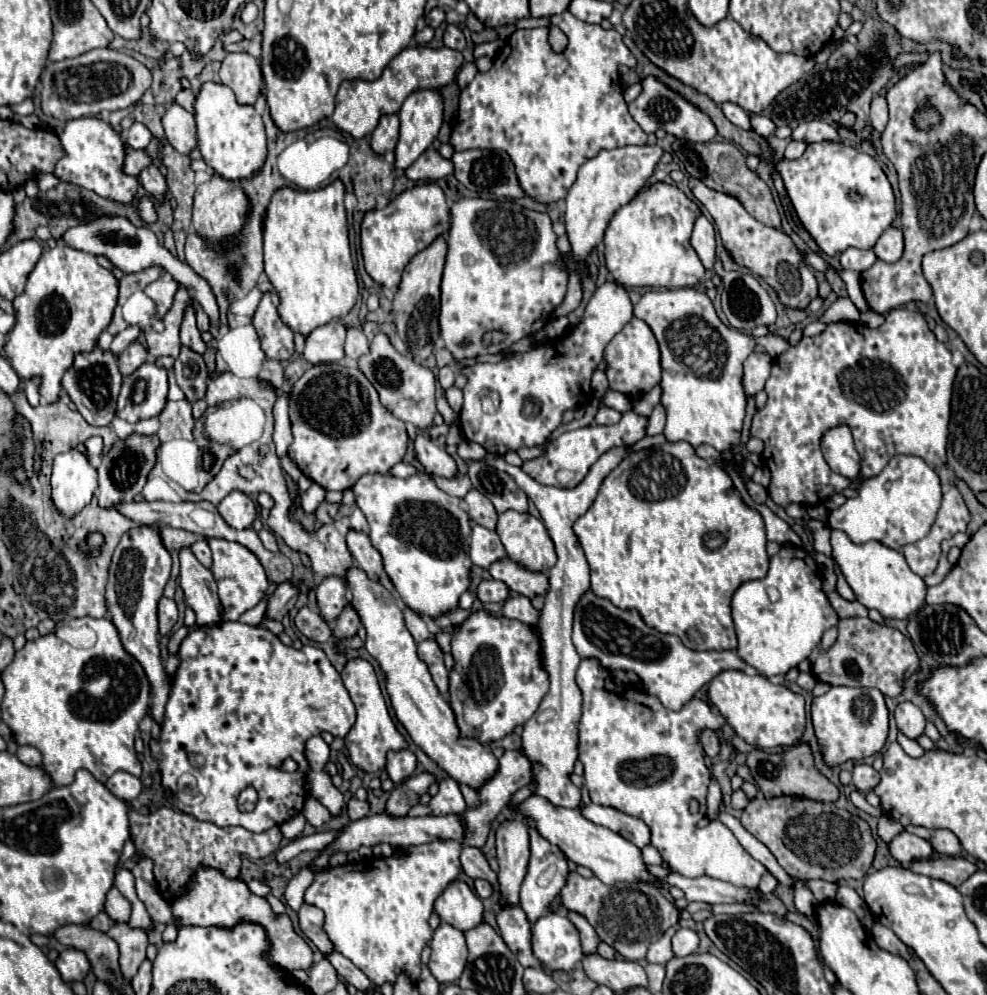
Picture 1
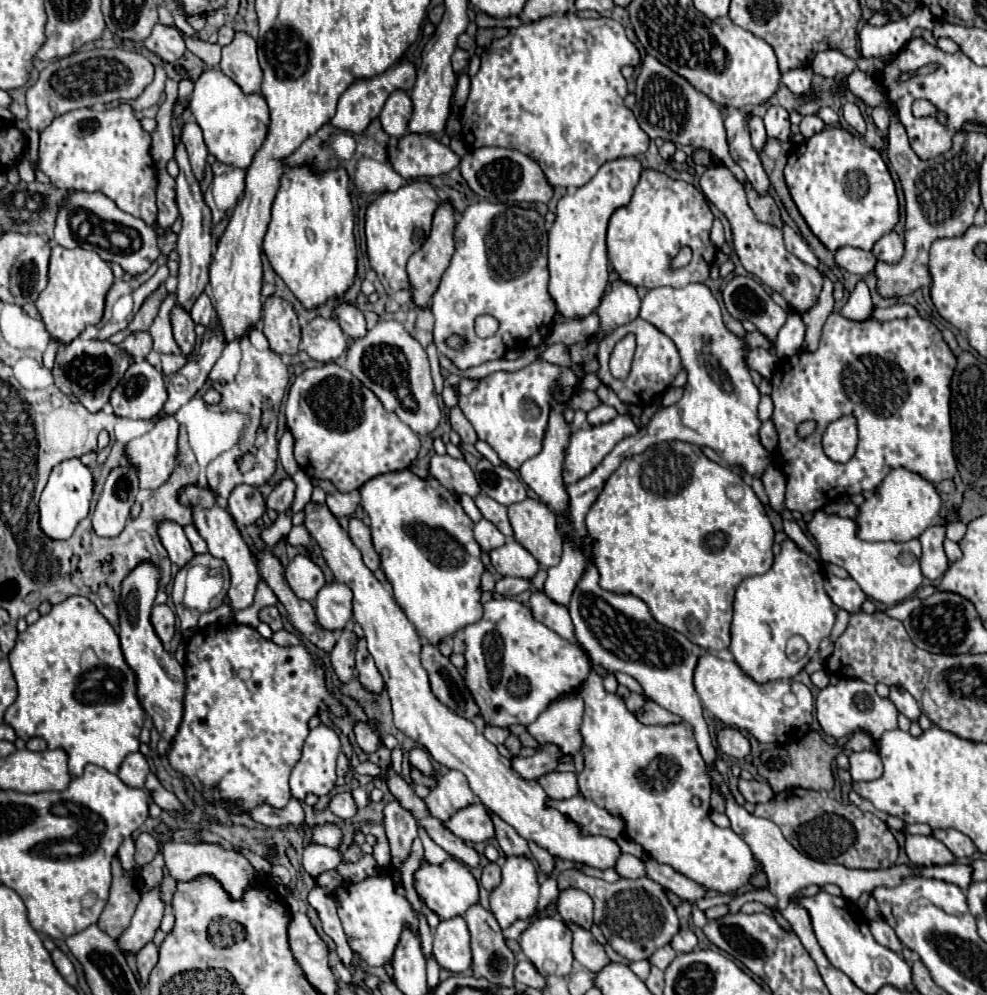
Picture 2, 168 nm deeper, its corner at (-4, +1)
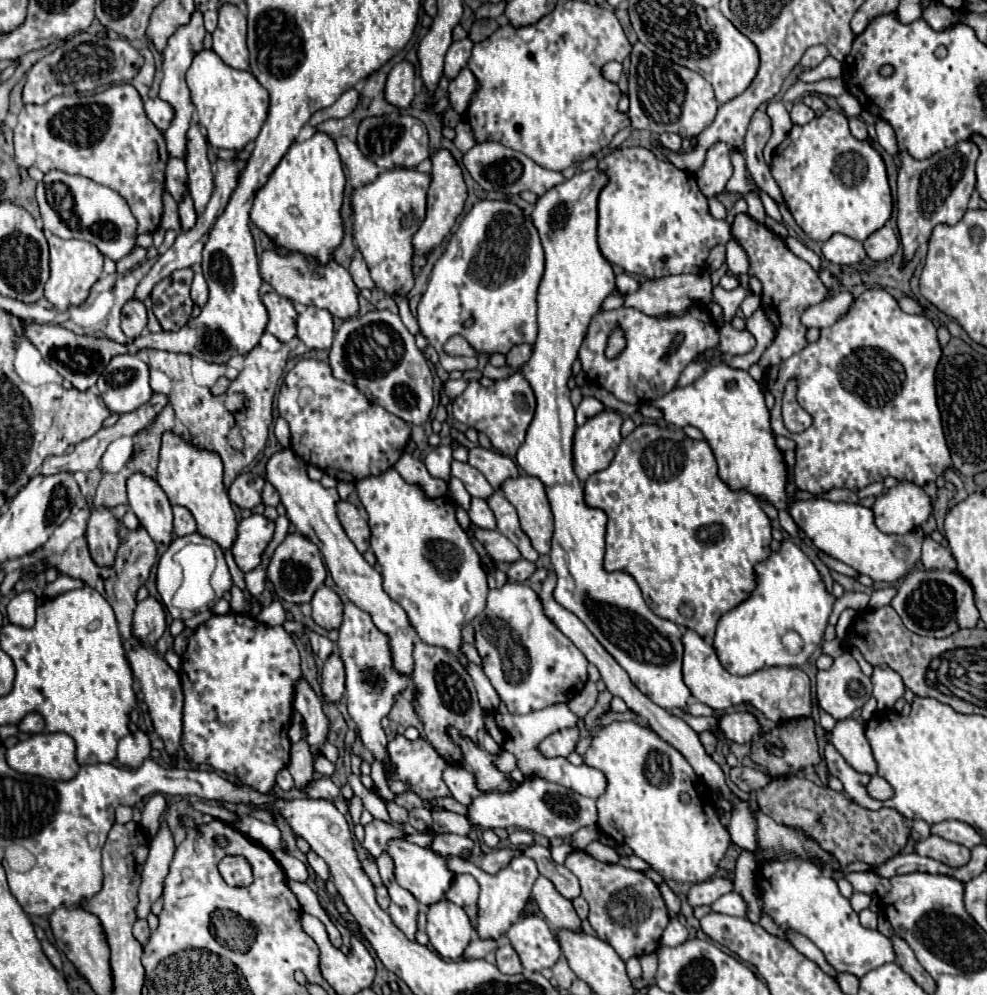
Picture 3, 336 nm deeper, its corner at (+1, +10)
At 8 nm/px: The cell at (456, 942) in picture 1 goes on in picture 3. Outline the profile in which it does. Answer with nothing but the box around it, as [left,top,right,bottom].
[428,899,474,959]

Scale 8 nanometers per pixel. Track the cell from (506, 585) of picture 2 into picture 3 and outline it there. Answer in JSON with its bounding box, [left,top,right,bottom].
[508,559,536,583]

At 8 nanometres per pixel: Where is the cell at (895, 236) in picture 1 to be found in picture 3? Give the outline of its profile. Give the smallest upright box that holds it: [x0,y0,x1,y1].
[864,225,898,261]

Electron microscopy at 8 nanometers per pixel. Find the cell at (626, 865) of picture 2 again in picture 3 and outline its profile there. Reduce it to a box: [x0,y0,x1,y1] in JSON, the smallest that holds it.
[584,841,618,863]

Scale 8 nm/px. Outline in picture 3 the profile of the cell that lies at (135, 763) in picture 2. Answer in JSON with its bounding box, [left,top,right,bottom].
[118,731,150,767]

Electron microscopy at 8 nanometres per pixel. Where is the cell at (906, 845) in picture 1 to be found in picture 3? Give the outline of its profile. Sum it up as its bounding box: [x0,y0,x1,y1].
[916,835,970,867]

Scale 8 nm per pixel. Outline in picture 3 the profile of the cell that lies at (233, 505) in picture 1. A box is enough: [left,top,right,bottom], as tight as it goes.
[228,473,264,509]

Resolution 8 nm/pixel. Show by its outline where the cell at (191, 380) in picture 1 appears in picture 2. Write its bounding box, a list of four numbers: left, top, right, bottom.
[171,308,195,356]

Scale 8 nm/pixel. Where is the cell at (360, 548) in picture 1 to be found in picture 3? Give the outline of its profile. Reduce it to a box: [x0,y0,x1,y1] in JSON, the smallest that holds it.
[338,501,370,553]

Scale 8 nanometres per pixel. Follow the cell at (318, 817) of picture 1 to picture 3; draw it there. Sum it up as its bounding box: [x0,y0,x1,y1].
[288,741,314,787]

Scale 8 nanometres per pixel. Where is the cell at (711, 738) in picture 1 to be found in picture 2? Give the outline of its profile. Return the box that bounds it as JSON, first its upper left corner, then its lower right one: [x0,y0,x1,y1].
[717,728,751,758]

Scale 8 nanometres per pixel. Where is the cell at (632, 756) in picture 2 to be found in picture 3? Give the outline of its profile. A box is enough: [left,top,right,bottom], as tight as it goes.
[584,691,730,881]

